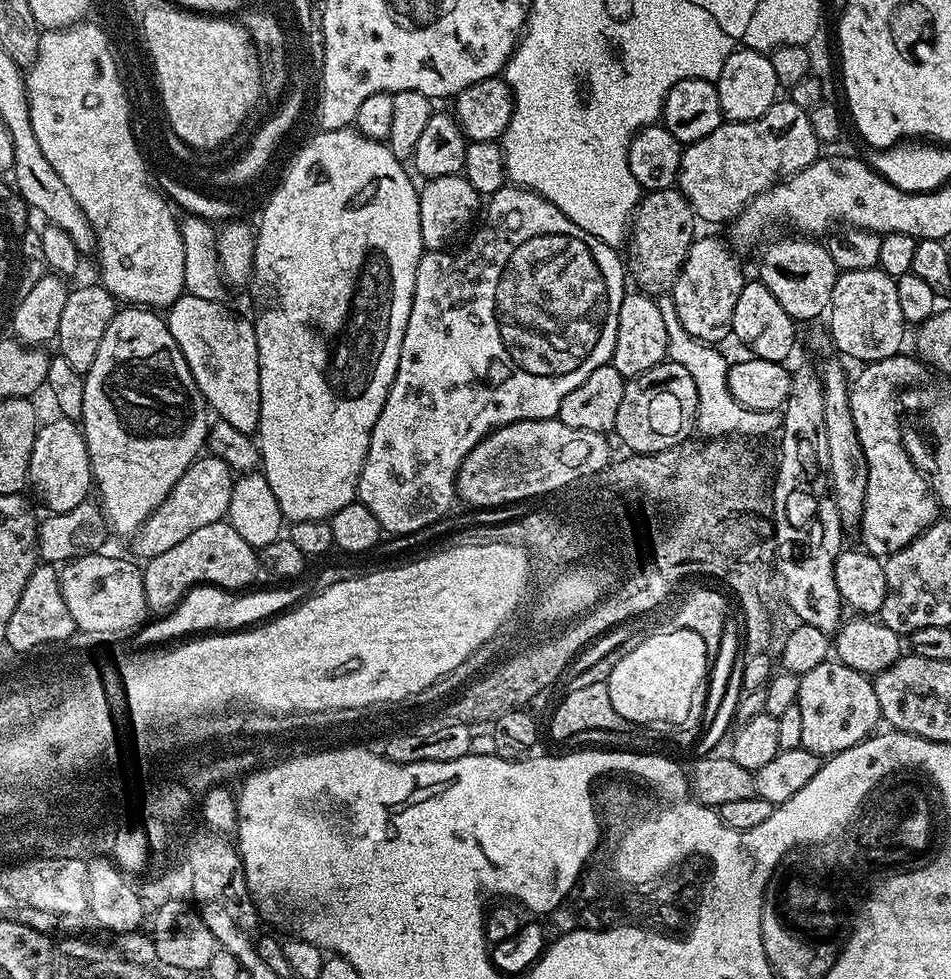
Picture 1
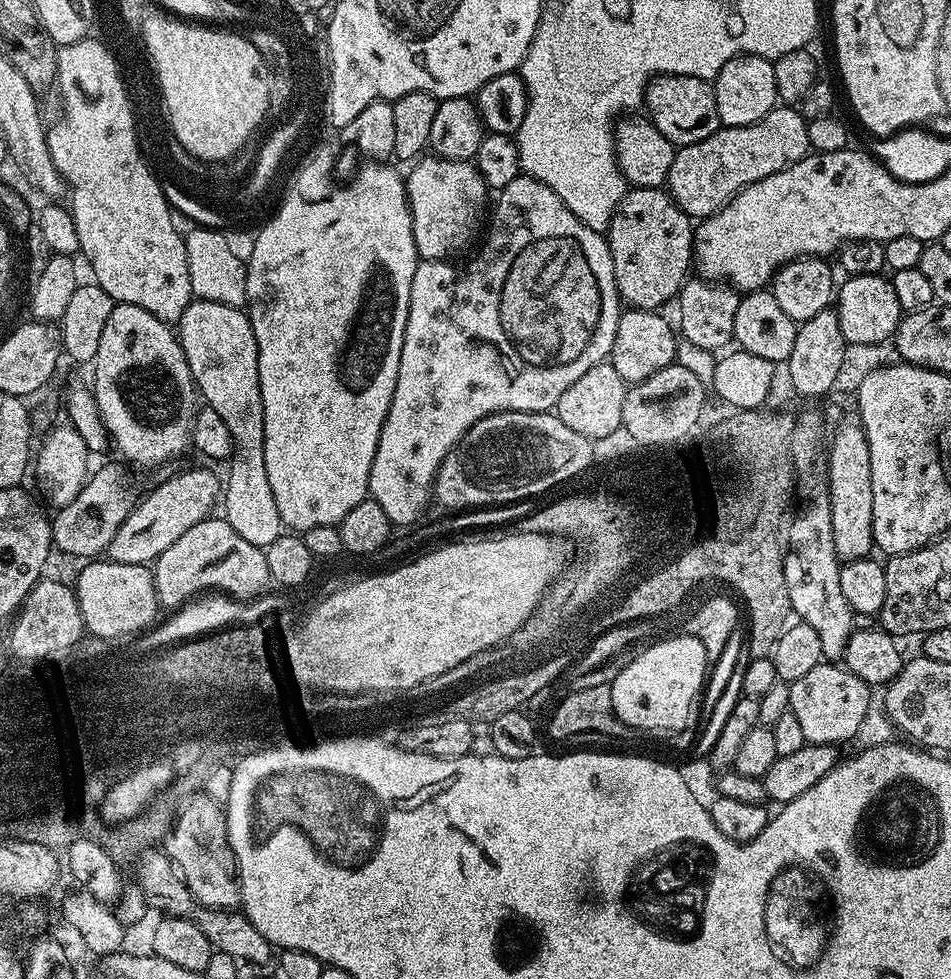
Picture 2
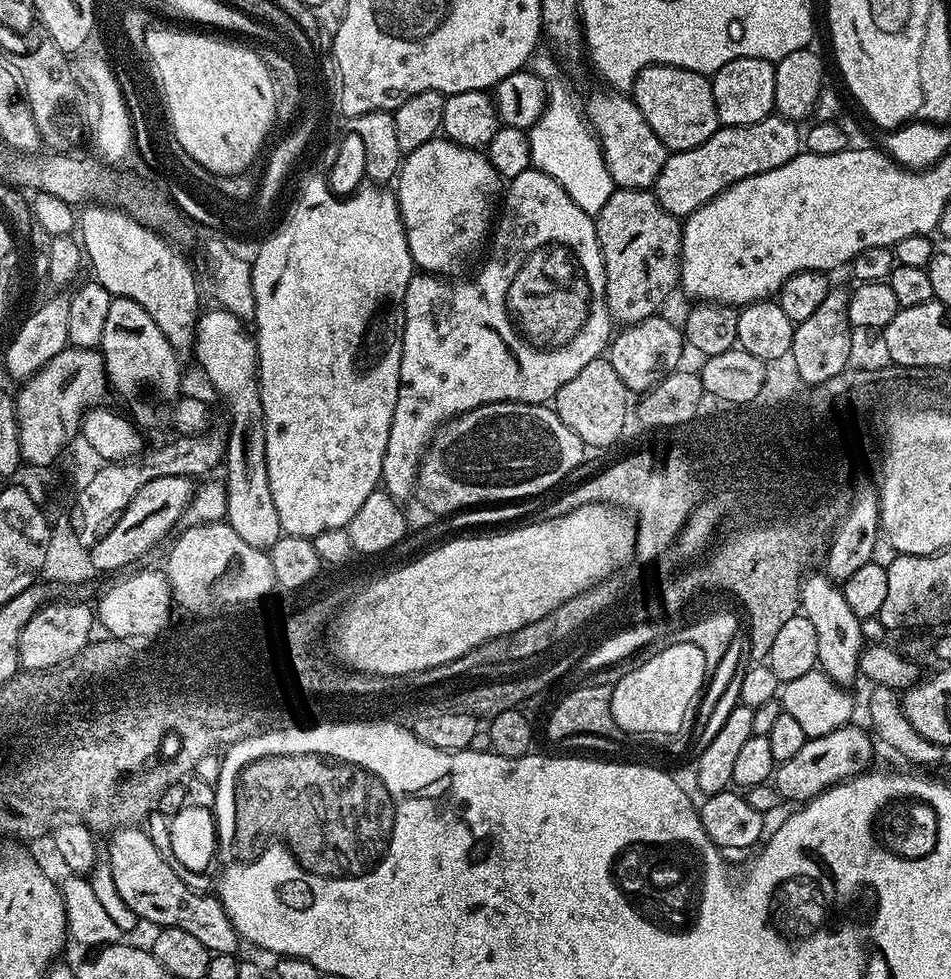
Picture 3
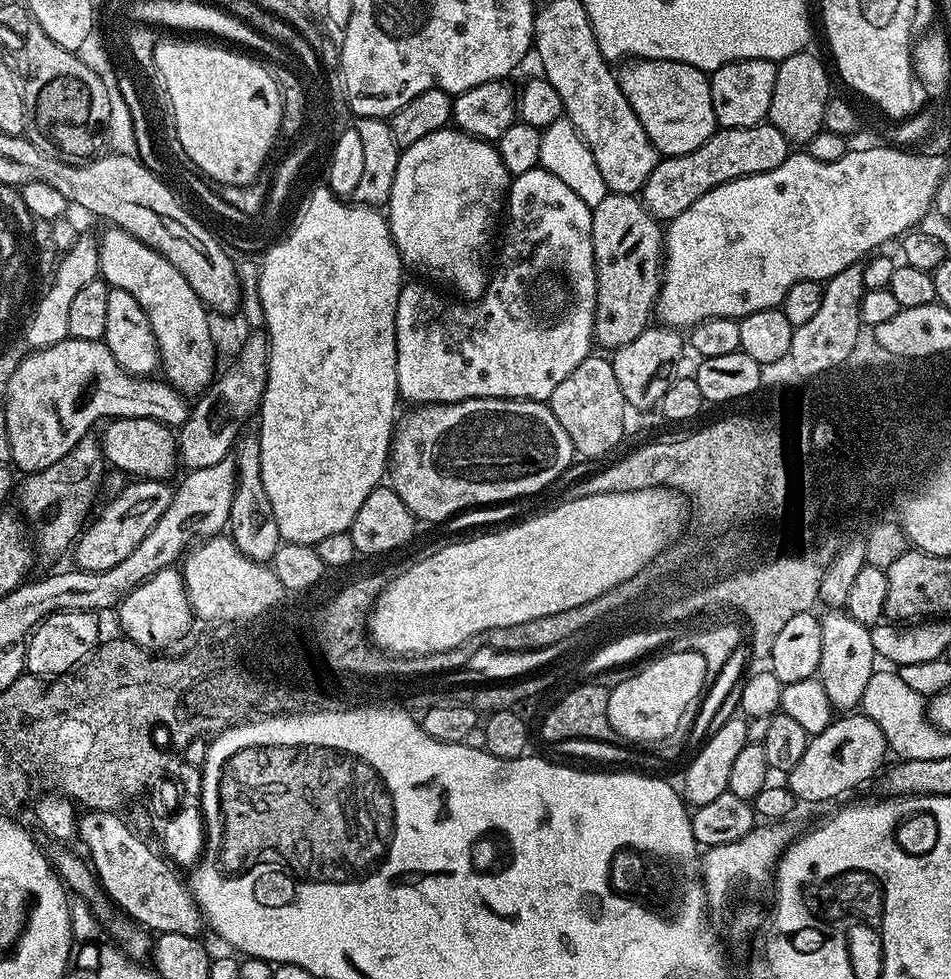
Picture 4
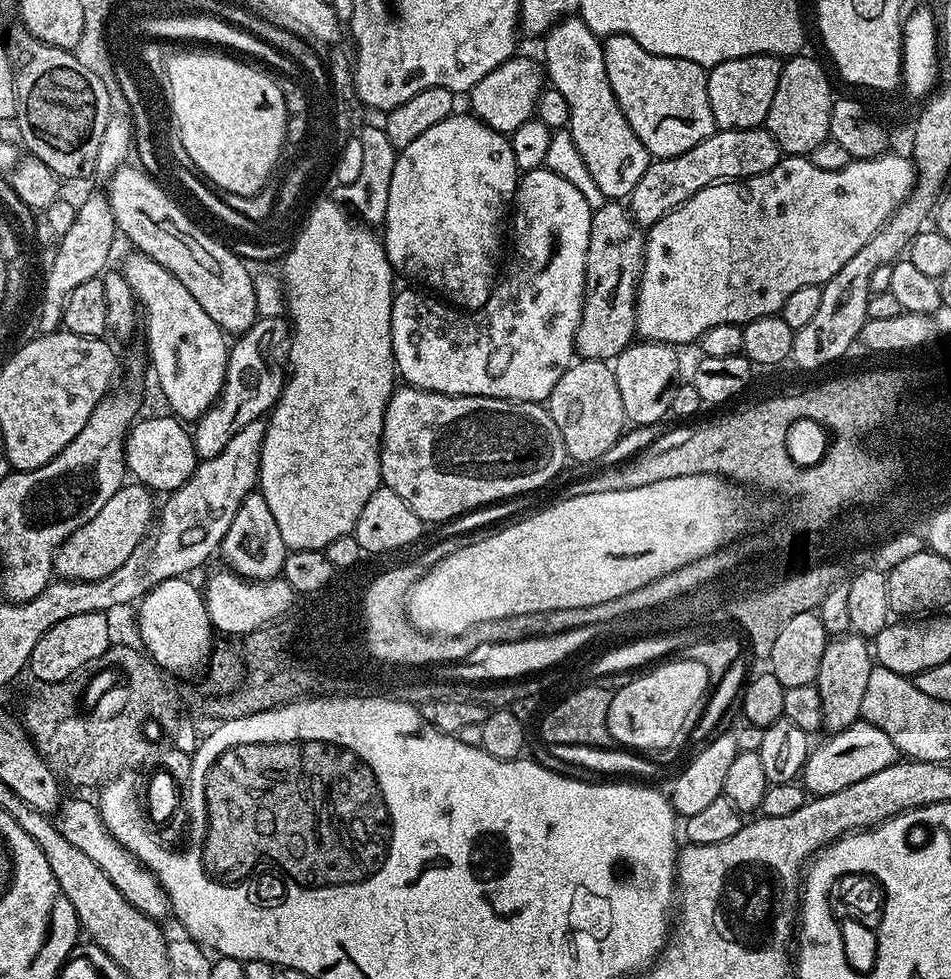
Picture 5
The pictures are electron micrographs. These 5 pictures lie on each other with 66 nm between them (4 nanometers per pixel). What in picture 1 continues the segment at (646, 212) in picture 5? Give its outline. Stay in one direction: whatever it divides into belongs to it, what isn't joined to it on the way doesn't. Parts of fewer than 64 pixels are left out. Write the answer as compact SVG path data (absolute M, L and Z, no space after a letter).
M791 98L777 99L775 104L757 120L746 122L721 122L718 130L706 134L706 138L698 138L693 144L687 145L680 153L680 173L676 184L680 193L687 198L696 212L697 221L708 224L724 224L735 221L745 206L756 196L787 180L795 172L806 170L821 155L822 142L814 134L814 126L810 126L807 111L798 107Z

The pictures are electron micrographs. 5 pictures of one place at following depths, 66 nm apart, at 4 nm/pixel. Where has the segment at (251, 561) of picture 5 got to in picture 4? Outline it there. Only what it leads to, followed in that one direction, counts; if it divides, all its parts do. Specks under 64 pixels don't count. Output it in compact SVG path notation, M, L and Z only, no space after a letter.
M241 435L234 449L236 461L236 493L230 506L228 528L233 544L246 558L259 562L271 561L271 558L282 543L278 534L278 522L274 522L274 510L270 506L270 498L262 486L262 462L260 461L259 435Z

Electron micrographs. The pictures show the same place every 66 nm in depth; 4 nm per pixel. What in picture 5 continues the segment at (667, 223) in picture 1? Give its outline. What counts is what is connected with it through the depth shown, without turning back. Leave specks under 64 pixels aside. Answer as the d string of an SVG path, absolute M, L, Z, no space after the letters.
M606 202L595 209L590 222L590 246L586 250L586 278L584 306L576 331L575 355L582 360L615 361L633 343L636 336L636 290L640 286L640 272L644 268L645 233L632 219L632 213L620 202Z

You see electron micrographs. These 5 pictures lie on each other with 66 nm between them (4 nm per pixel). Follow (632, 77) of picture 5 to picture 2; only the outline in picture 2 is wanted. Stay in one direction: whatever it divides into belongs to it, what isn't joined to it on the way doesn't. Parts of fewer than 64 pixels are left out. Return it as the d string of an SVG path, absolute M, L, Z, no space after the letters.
M658 76L649 80L643 107L648 108L647 119L677 146L702 142L722 127L715 87L697 76Z

